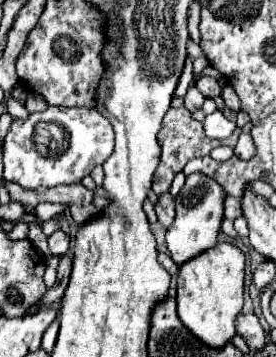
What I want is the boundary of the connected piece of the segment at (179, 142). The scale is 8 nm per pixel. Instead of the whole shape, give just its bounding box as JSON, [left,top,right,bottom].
[153,107,241,195]

